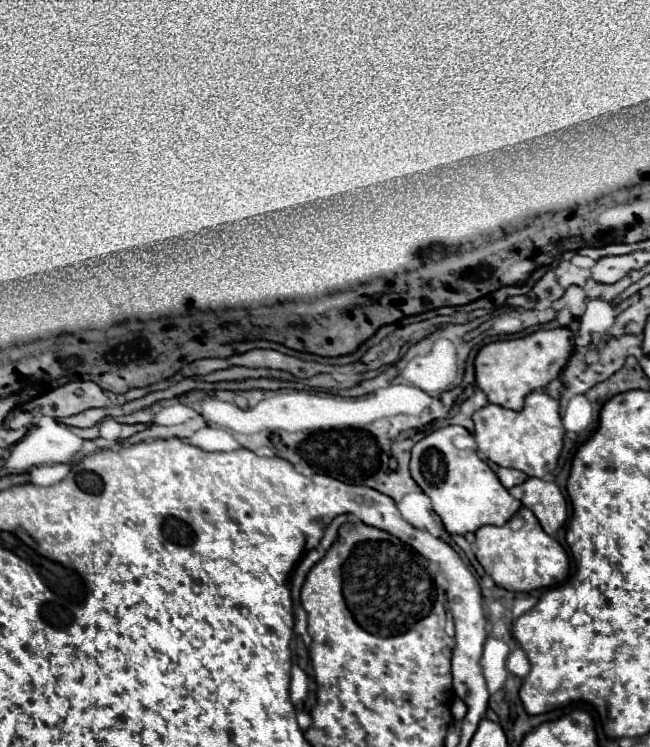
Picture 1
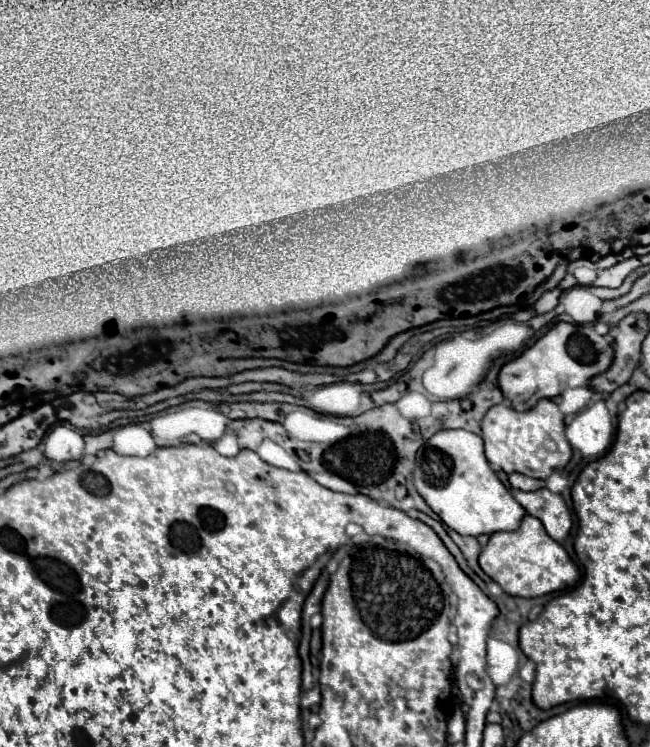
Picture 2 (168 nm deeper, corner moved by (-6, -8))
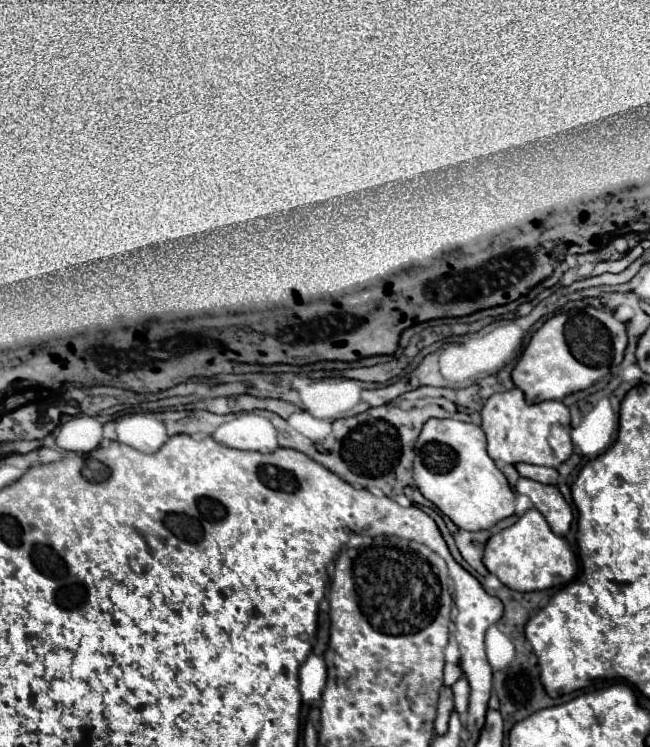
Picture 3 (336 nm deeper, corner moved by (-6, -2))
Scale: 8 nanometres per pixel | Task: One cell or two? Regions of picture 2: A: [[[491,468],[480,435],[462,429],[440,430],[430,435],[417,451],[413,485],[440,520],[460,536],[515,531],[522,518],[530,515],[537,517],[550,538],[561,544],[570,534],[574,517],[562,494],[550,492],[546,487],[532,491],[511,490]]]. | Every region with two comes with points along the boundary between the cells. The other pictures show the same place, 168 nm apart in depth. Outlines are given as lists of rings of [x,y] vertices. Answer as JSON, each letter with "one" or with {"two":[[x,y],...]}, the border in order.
{"A":{"two":[[512,490],[511,493],[514,499],[524,509],[526,514]]}}

